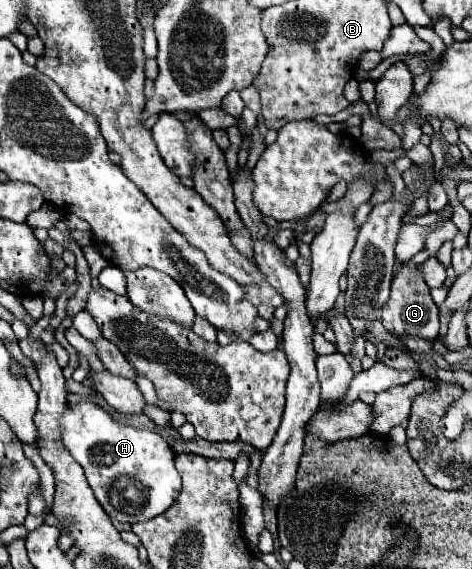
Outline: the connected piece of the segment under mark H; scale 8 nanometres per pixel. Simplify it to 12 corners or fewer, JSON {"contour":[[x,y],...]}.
{"contour":[[93,402],[65,448],[103,510],[135,524],[181,492],[171,446]]}

